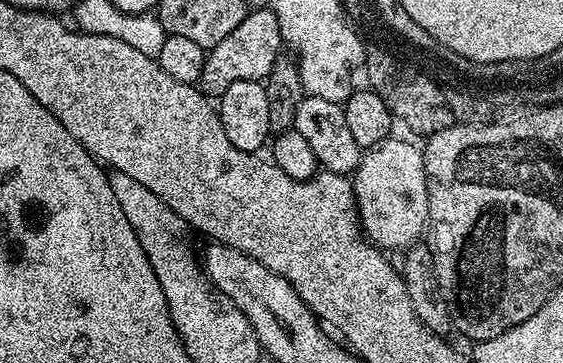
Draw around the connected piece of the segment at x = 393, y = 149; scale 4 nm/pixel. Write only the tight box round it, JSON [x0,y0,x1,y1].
[351,135,428,251]

